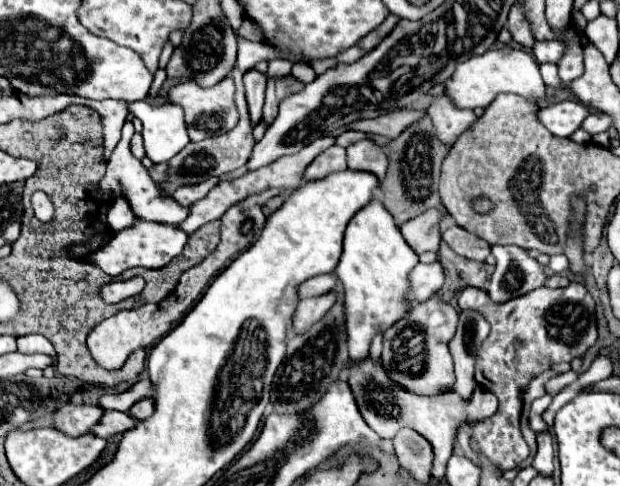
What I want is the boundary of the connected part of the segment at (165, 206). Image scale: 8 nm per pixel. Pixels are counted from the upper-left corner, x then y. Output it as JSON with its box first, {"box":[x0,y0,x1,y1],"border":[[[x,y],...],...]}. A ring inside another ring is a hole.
{"box":[99,122,189,224],"border":[[[125,122],[123,126],[123,136],[117,144],[117,148],[113,150],[109,162],[107,162],[107,170],[105,176],[99,180],[99,190],[101,194],[109,194],[113,196],[113,200],[117,198],[125,198],[127,204],[131,206],[133,214],[145,222],[161,222],[161,224],[175,224],[175,222],[183,222],[189,208],[177,206],[177,202],[173,202],[173,198],[161,198],[161,190],[157,190],[157,184],[151,180],[147,168],[143,168],[143,164],[131,154],[129,150],[129,142],[133,136],[133,124]]]}

